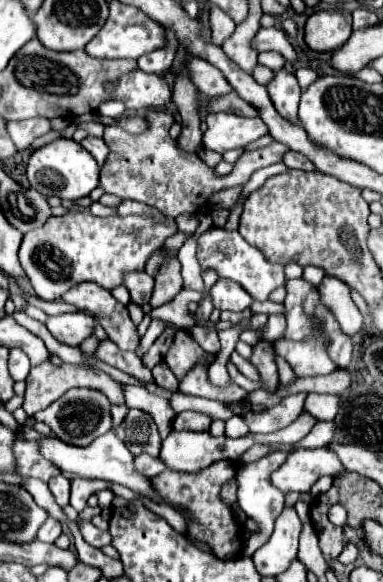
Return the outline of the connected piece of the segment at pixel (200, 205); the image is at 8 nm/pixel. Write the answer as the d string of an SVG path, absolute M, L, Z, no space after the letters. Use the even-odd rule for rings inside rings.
M147 111L145 117L147 129L143 133L129 133L119 123L113 123L105 127L103 141L111 149L109 159L101 167L101 179L99 185L105 193L117 195L119 199L133 199L145 205L151 205L159 209L167 217L177 217L179 213L199 213L207 207L209 197L225 187L245 185L253 171L281 163L283 155L287 153L287 147L283 143L271 143L263 149L251 151L247 155L241 155L237 163L233 165L233 171L225 177L217 177L213 169L209 169L197 155L183 155L175 147L175 141L169 137L169 127L173 125L173 115L169 111Z

